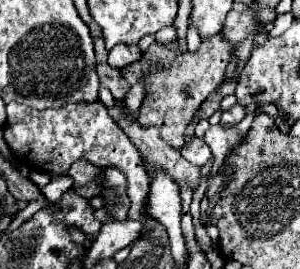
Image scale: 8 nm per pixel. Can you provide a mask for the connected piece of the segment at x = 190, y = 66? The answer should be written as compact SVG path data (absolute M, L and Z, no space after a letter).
M217 33L215 37L209 37L199 45L195 53L181 53L177 41L171 45L153 43L139 61L127 65L121 69L121 75L125 79L143 79L141 73L147 71L147 65L155 65L151 73L147 73L147 97L143 101L143 107L139 107L137 121L141 125L155 125L161 131L161 137L175 149L181 149L185 145L185 129L193 121L197 109L201 103L223 83L227 61L231 61L231 45L223 41L223 33Z

